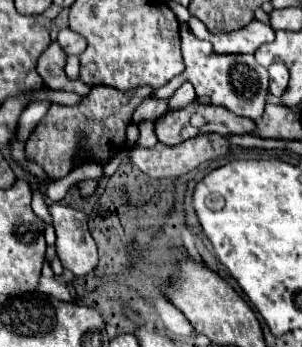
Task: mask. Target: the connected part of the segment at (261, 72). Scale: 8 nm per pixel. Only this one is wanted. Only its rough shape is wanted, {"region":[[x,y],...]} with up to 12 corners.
{"region":[[180,25],[184,73],[184,81],[214,105],[260,119],[270,75],[254,55],[216,55]]}

